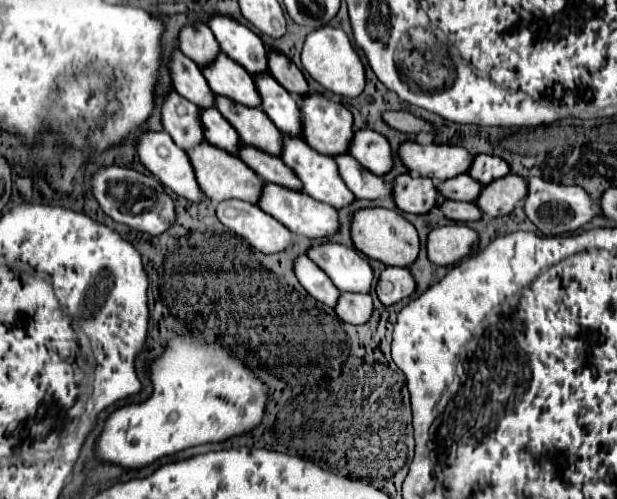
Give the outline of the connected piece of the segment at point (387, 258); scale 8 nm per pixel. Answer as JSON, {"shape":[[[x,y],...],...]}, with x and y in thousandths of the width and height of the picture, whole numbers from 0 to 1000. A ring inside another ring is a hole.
{"shape":[[[593,415],[580,419],[567,435],[567,475],[574,495],[609,523],[619,523],[622,531],[642,531],[642,535],[661,535],[677,515],[681,483],[677,467],[668,447],[661,447],[645,423],[619,419],[619,415]]]}

